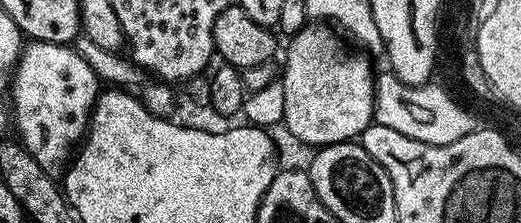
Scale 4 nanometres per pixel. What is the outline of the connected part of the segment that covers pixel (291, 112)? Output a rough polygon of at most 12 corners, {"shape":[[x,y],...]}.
{"shape":[[331,25],[287,39],[282,126],[311,148],[359,139],[376,78]]}

